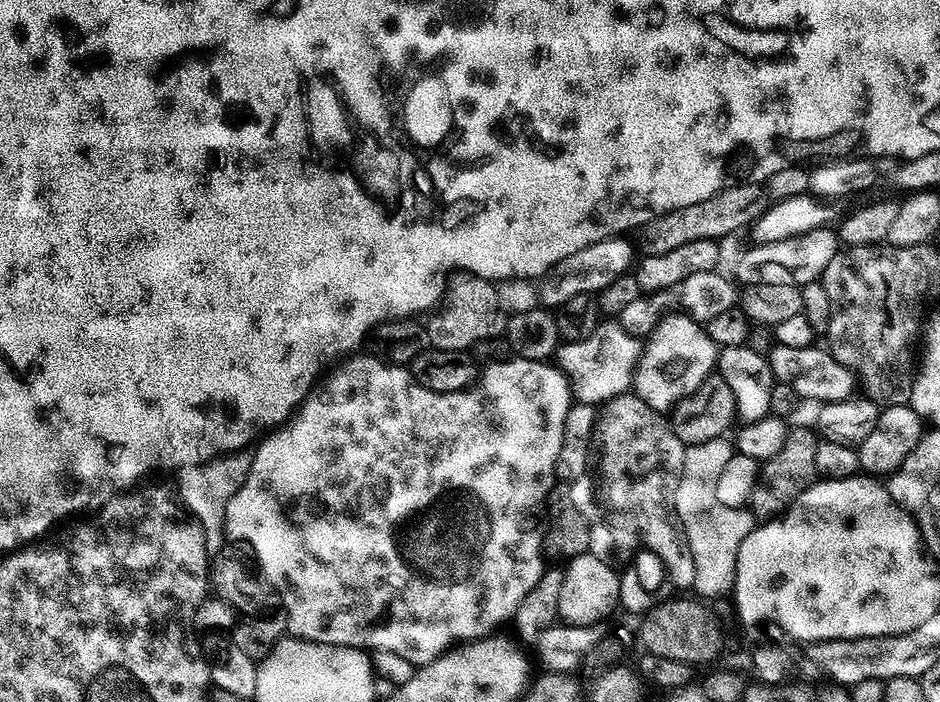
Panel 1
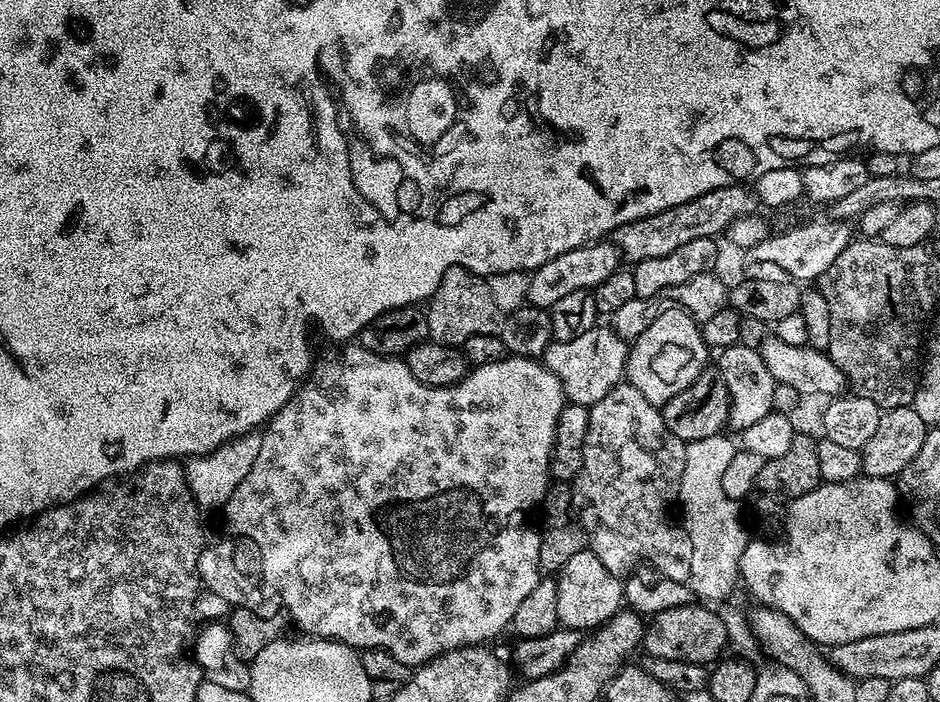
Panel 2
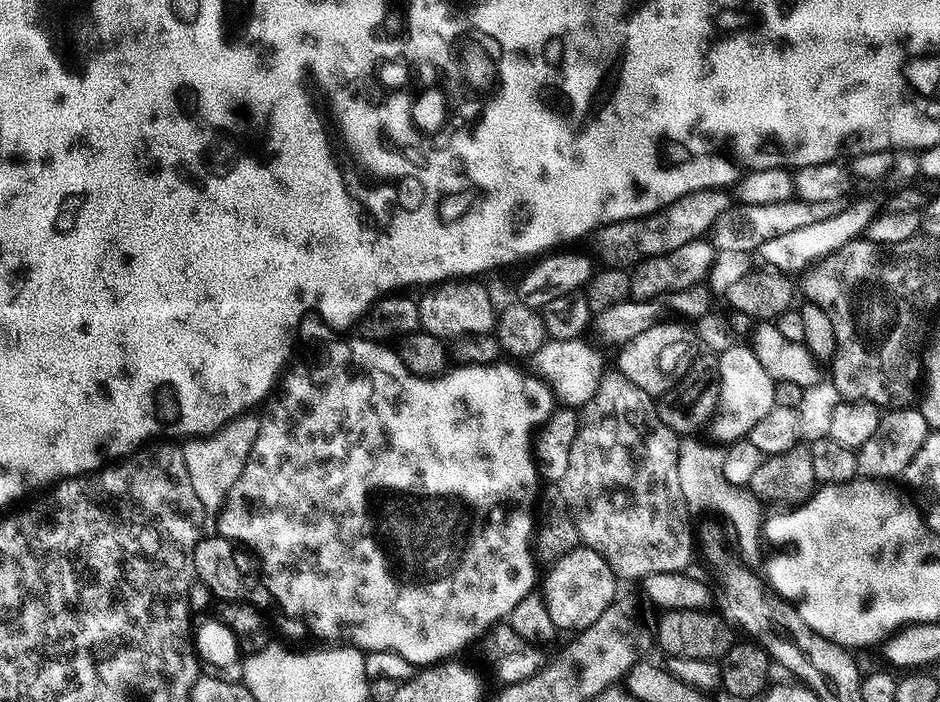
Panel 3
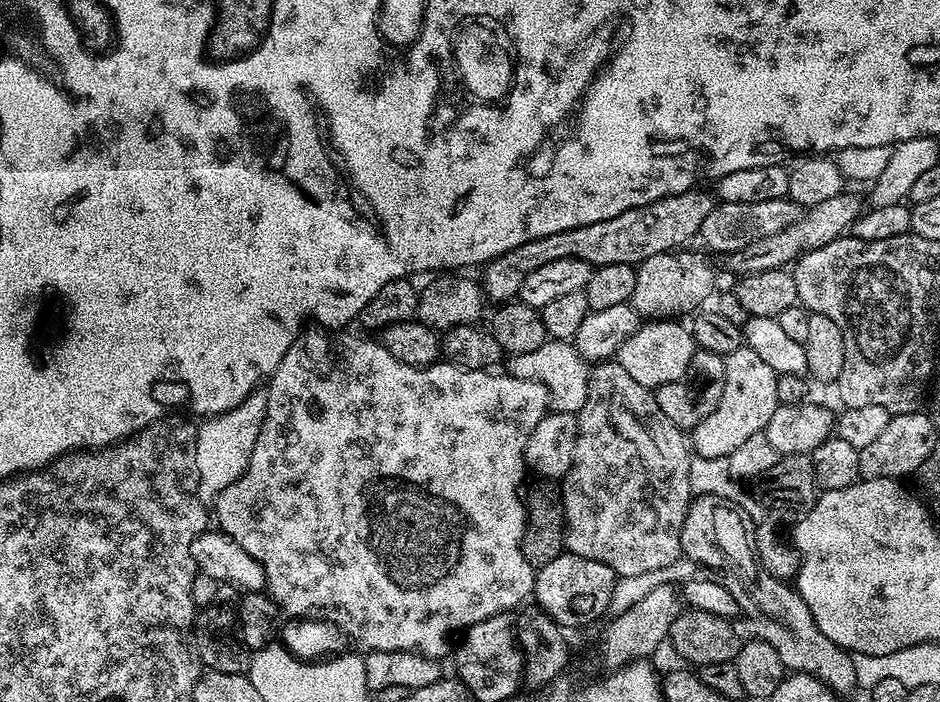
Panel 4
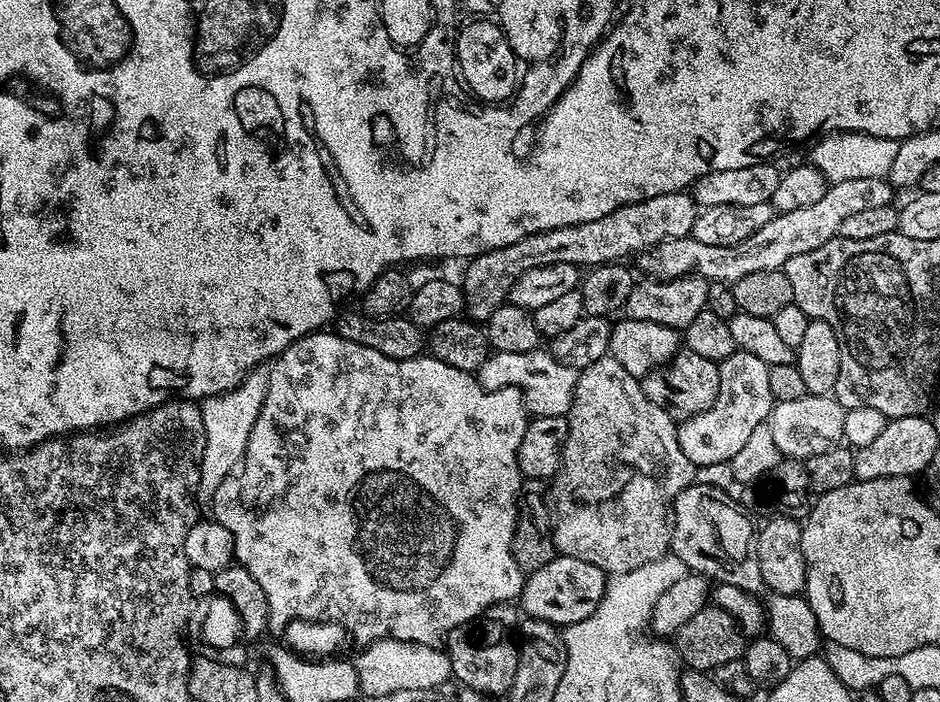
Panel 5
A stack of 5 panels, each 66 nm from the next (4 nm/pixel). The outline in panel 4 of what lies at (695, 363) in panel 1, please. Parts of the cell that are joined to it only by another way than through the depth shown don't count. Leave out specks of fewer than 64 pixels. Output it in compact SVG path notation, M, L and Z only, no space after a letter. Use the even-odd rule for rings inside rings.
M656 318L651 322L641 323L640 328L617 350L615 359L638 382L638 386L655 390L666 386L666 382L678 382L690 366L697 352L696 340L687 327L680 325L676 318Z

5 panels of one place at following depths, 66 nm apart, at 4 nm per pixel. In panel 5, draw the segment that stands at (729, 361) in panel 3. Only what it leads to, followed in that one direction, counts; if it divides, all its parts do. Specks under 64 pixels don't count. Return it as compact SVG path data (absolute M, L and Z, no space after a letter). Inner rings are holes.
M738 350L730 354L730 358L719 361L719 366L720 385L714 406L694 418L679 421L676 430L682 454L686 454L686 458L697 469L729 463L748 441L754 428L765 423L772 413L774 401L770 394L770 366L762 362L762 358L754 358L754 354Z

